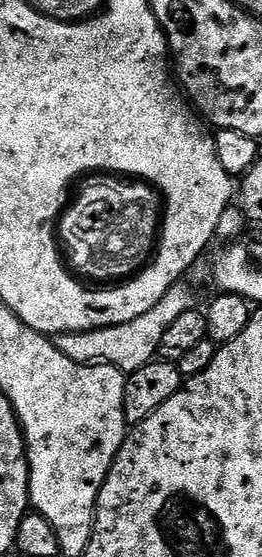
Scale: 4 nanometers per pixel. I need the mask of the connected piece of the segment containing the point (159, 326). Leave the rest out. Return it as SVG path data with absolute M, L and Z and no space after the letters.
M178 283L151 307L151 311L143 311L139 319L131 319L131 323L119 323L118 325L108 325L102 329L88 329L78 333L59 333L52 338L53 345L67 359L71 359L80 365L110 365L120 369L122 373L128 375L139 371L147 362L154 360L161 352L163 335L183 311L194 308L193 293L185 286L185 283Z

